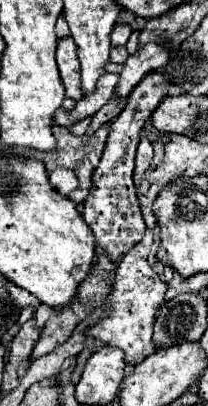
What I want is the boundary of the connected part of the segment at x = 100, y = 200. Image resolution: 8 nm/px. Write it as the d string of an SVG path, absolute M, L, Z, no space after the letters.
M152 71L132 89L124 111L110 123L110 133L108 133L104 155L92 173L94 187L84 201L82 217L94 231L98 247L102 247L112 261L118 261L124 253L128 253L142 239L146 231L138 197L136 197L136 189L134 189L134 181L132 181L134 157L136 157L136 147L140 143L140 131L144 123L148 121L148 117L152 115L152 111L166 97L168 87L172 87L172 83L162 83L162 73Z

